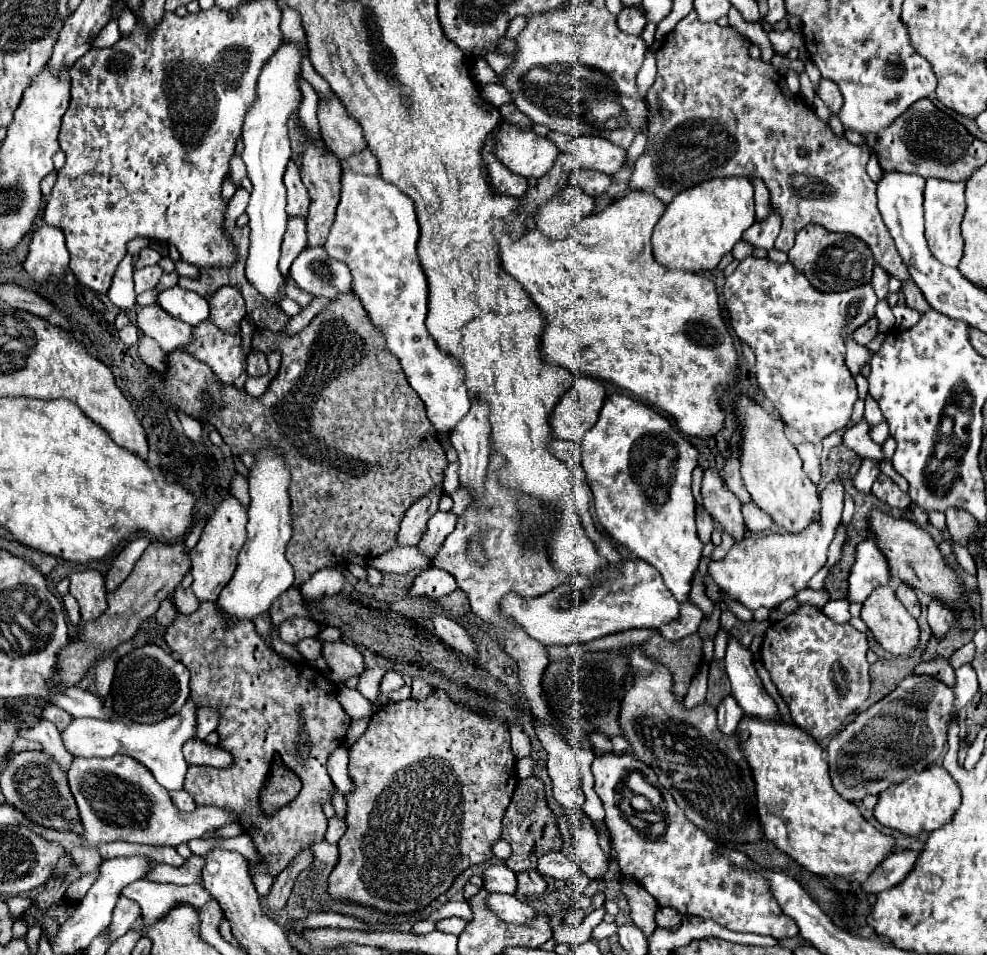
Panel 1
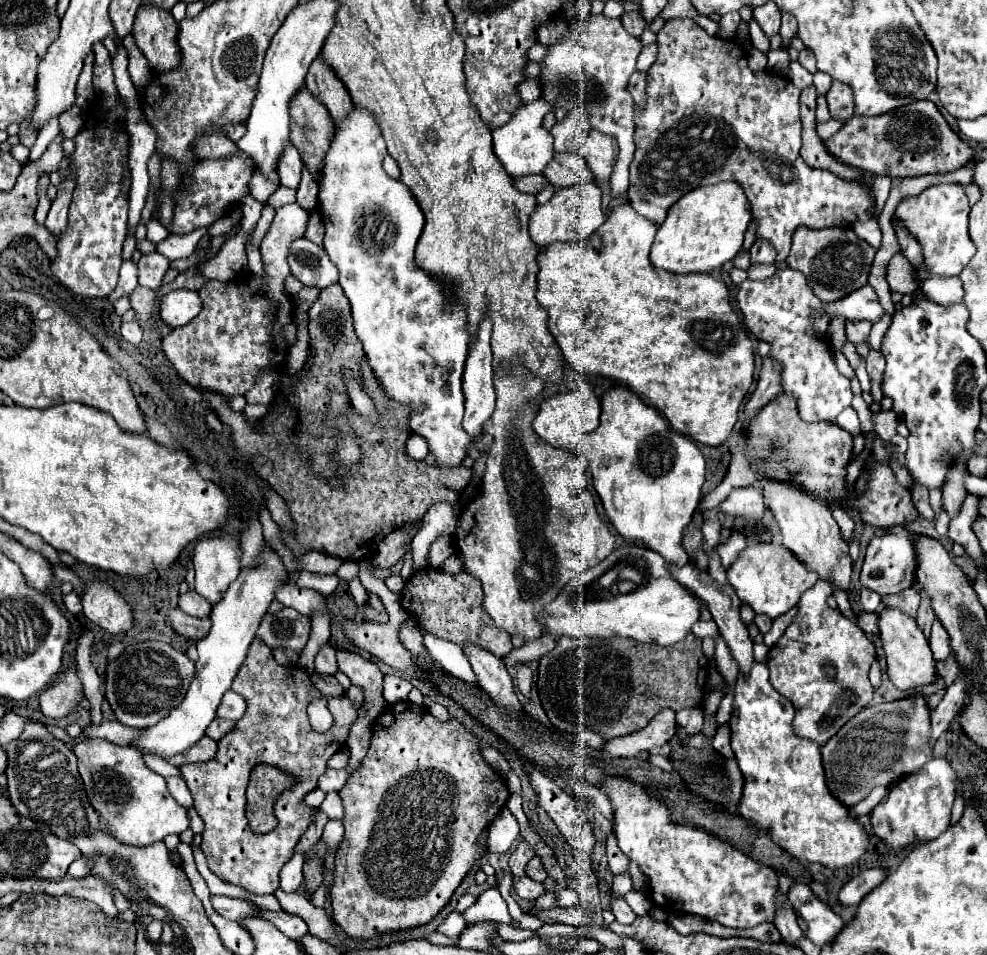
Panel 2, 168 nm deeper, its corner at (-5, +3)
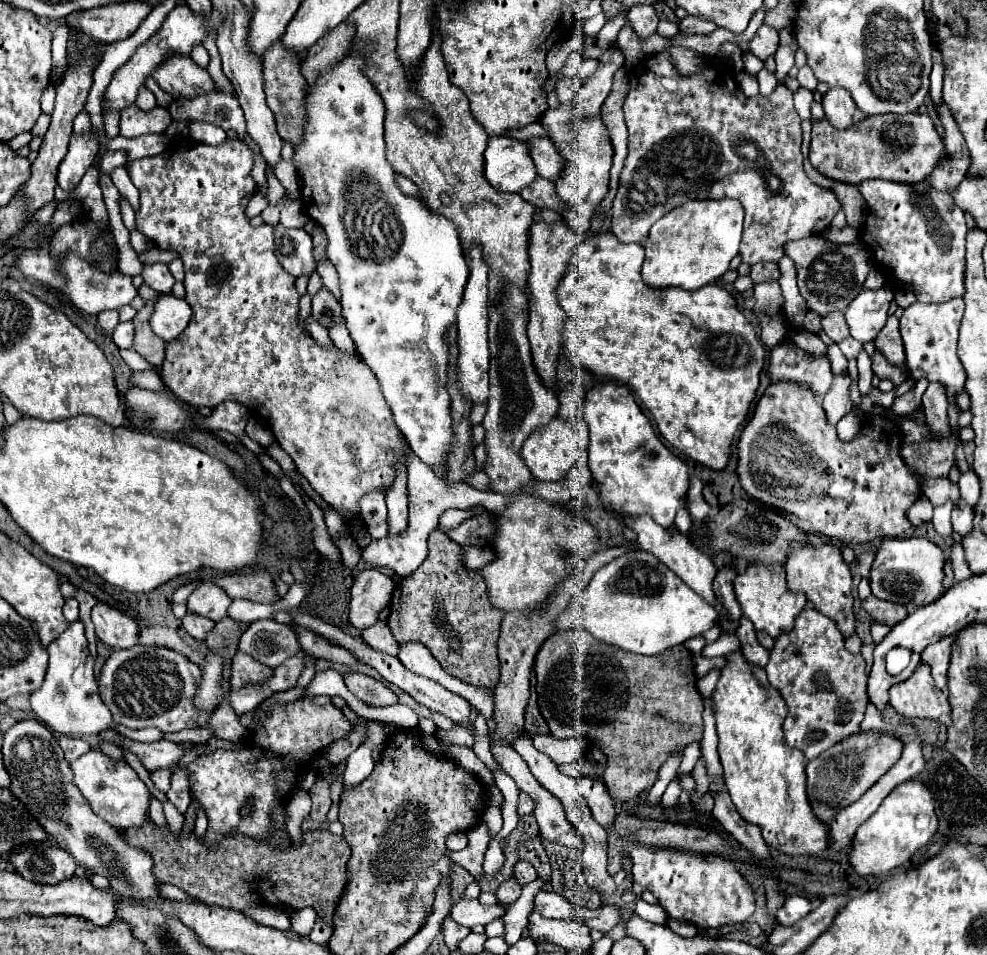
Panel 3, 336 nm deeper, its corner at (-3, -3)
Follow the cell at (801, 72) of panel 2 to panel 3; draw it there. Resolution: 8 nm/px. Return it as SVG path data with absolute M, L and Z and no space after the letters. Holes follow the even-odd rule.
M800 88L796 94L794 94L794 108L800 116L800 120L810 120L810 104L814 102L812 98L812 92L806 90L806 88Z

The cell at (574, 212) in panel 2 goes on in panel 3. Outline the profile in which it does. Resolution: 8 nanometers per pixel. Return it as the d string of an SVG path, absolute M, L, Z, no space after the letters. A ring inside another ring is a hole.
M536 220L534 226L530 228L532 240L530 240L530 276L528 276L528 292L530 292L530 302L528 302L528 312L530 312L530 322L528 322L528 338L530 338L530 350L532 350L532 362L536 368L536 374L544 382L546 388L556 390L556 360L562 344L562 330L564 330L564 320L566 312L560 308L558 298L556 298L556 286L562 280L566 272L566 264L570 258L570 252L578 246L578 234L574 230L566 230L566 222L560 224L546 224L544 220Z

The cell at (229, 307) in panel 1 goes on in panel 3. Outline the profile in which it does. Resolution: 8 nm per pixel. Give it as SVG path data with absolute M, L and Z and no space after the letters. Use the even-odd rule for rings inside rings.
M272 166L266 168L266 182L268 182L268 192L266 192L268 194L268 200L270 200L270 204L274 204L274 202L278 202L286 194L286 190L278 182L278 178L274 176L274 168Z

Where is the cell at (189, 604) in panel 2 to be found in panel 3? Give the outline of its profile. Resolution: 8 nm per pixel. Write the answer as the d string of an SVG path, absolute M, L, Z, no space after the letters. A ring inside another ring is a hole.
M188 612L188 614L182 618L182 626L184 626L184 630L186 630L192 638L196 638L198 642L204 642L206 634L214 628L214 622L210 622L208 618L198 618L198 616L194 616L194 614Z

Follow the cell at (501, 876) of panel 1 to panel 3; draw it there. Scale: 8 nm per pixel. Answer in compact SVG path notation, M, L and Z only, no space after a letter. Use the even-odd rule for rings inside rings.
M538 892L534 906L546 918L554 918L554 920L574 920L576 918L576 906L572 906L568 900L564 900L556 892Z

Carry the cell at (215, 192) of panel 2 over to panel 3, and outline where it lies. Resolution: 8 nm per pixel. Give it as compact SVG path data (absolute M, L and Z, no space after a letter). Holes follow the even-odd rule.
M180 140L172 142L166 152L158 154L158 156L148 156L148 158L140 158L134 160L128 166L128 176L132 180L132 184L138 188L140 192L140 210L136 212L136 230L142 232L148 240L152 240L152 244L156 244L162 250L172 250L178 252L180 258L188 258L184 260L184 286L186 286L186 302L192 308L192 320L186 326L186 330L166 346L166 360L162 364L162 380L164 384L186 404L198 408L198 406L208 406L208 408L216 408L222 402L234 400L244 404L248 410L256 412L258 416L262 416L264 420L270 422L272 432L278 440L278 444L282 446L284 452L288 452L288 456L294 460L296 470L310 482L310 486L314 488L316 494L322 496L324 502L328 502L342 518L346 516L354 516L360 512L360 498L372 490L382 490L386 492L396 478L396 460L402 460L406 464L406 450L408 444L404 440L404 436L400 434L394 418L392 418L392 410L388 408L384 394L380 390L380 384L376 380L376 376L372 374L372 370L368 368L368 364L360 358L360 354L346 354L340 348L322 348L298 322L298 302L300 302L300 294L296 292L294 286L294 276L288 274L280 262L274 256L274 225L262 224L259 227L250 226L248 216L244 214L244 208L248 204L248 200L257 191L256 182L250 176L252 170L252 152L250 148L242 142L242 140L224 140L224 144L220 146L210 146L210 144L196 144L192 148L186 148L180 144Z

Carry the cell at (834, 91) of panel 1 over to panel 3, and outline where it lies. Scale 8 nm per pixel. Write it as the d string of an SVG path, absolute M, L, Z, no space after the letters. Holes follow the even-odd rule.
M830 88L822 96L822 106L824 106L824 114L830 120L830 124L838 126L840 130L844 130L846 126L858 124L860 120L866 118L866 114L852 100L850 92L842 88Z

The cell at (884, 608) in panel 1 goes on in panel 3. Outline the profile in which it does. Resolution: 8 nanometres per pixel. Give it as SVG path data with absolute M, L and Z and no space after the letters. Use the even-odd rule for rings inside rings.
M922 664L914 670L914 674L906 682L892 686L890 706L906 720L922 718L936 722L942 716L950 714L948 696L934 686L930 668Z

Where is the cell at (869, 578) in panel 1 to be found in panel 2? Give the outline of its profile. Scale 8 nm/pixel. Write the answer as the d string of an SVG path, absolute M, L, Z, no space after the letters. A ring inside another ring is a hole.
M884 532L884 534L874 536L868 544L864 566L860 572L860 582L864 588L874 590L880 596L898 594L914 584L914 568L916 568L916 554L914 554L914 546L912 546L912 536Z

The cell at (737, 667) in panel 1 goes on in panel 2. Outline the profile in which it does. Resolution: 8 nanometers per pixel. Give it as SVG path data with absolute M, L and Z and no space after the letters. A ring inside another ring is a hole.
M686 564L680 572L676 572L676 580L678 580L682 586L686 586L688 590L692 590L700 600L704 600L704 602L708 604L708 608L710 608L710 612L712 612L712 618L714 618L714 622L718 624L718 628L720 628L720 632L722 632L722 636L724 636L724 640L726 640L726 644L728 644L728 648L730 648L732 658L736 660L740 672L744 672L744 674L748 676L748 672L750 672L750 668L752 668L752 664L754 664L754 654L752 654L754 642L752 642L752 638L750 638L750 634L748 634L746 624L740 620L740 612L738 612L740 600L738 600L736 592L734 592L730 586L720 586L720 584L716 584L716 582L710 578L710 574L698 572L696 566L692 566L692 564Z

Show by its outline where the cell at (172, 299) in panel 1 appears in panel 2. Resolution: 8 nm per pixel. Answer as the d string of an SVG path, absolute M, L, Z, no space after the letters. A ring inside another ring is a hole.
M172 290L166 296L162 296L160 306L162 306L164 320L172 328L188 324L202 312L202 300L198 292L192 290Z

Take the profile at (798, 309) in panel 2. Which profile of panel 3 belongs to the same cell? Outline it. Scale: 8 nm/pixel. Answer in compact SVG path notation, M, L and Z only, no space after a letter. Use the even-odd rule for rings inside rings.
M890 288L862 290L844 310L850 326L850 336L862 344L874 340L886 324L892 300L894 292Z

